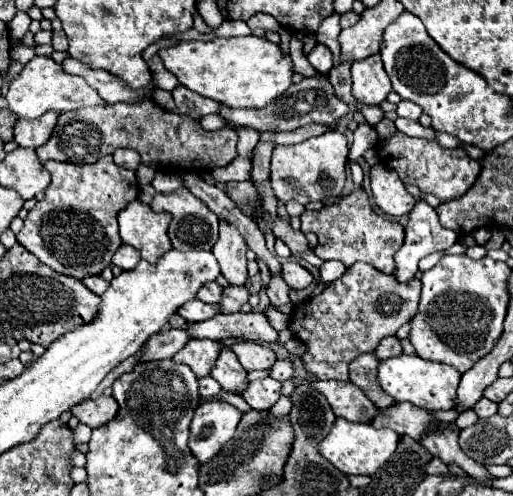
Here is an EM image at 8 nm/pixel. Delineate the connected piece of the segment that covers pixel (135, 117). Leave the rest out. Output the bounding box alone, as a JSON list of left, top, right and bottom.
[37,100,237,172]

